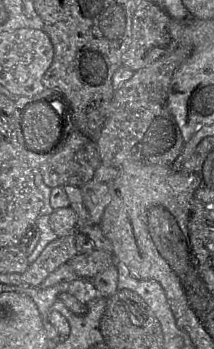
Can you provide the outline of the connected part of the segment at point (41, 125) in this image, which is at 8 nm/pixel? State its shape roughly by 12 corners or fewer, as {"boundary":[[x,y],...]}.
{"boundary":[[46,102],[27,104],[19,124],[27,151],[47,153],[59,121]]}

